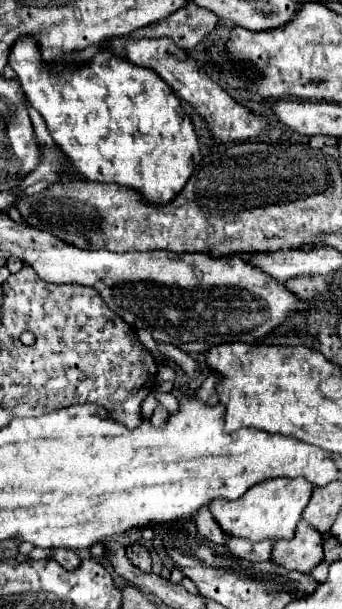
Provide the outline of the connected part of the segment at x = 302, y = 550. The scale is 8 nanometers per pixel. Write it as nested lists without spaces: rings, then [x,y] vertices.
[[[300,521],[292,539],[278,539],[274,543],[272,559],[286,569],[310,573],[312,567],[316,567],[316,563],[320,563],[324,557],[322,543],[324,537],[312,525]]]

